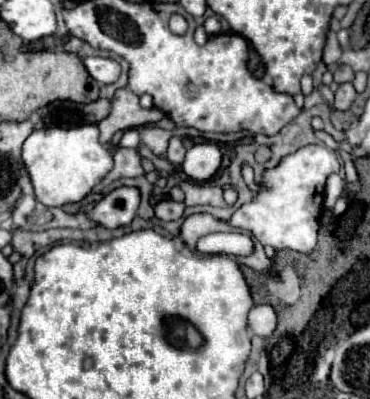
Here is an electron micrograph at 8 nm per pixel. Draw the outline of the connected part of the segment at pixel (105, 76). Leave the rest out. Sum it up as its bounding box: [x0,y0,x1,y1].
[83,56,121,84]

